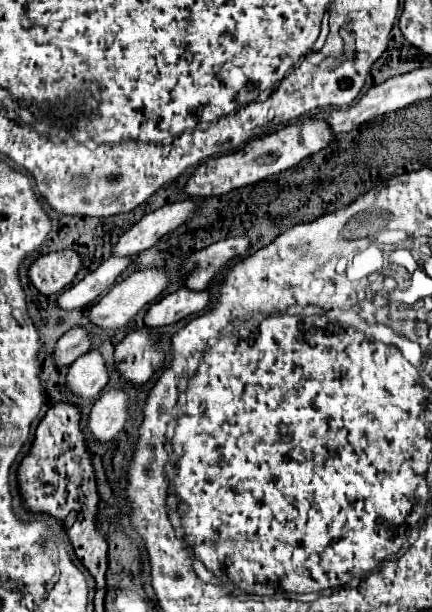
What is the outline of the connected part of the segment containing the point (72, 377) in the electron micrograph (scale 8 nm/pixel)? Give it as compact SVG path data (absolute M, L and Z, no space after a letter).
M97 349L87 351L67 373L67 389L79 397L95 397L109 381L109 369L103 355Z

